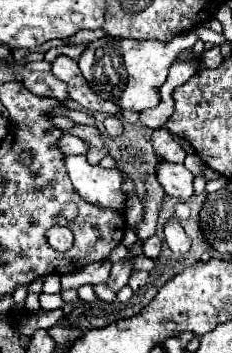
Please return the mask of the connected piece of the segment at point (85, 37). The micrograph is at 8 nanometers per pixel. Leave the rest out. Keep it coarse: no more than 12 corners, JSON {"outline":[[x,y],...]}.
{"outline":[[79,31],[71,45],[91,43],[105,37],[105,31]]}

